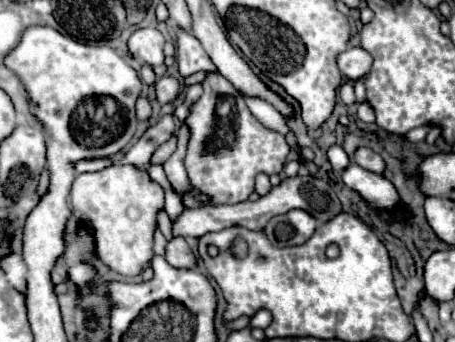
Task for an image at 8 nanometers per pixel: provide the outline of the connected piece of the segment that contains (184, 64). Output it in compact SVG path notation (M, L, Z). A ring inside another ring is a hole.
M174 27L176 33L176 61L178 61L178 69L182 73L182 77L196 73L196 71L216 71L214 63L210 61L210 57L206 55L206 51L202 49L200 41L186 33L184 29Z

